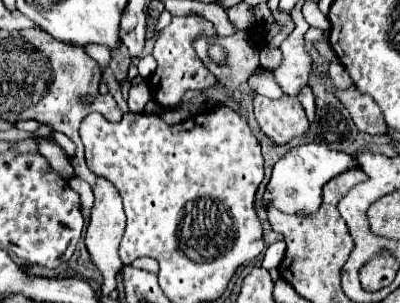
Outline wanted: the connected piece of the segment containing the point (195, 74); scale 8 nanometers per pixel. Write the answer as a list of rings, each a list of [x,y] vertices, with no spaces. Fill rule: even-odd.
[[[173,17],[173,21],[157,33],[153,41],[153,57],[157,61],[157,69],[151,77],[149,87],[159,107],[173,109],[181,101],[185,91],[213,89],[219,83],[219,79],[201,63],[201,59],[195,53],[193,41],[197,41],[199,37],[217,37],[213,23],[207,21],[205,17]]]

